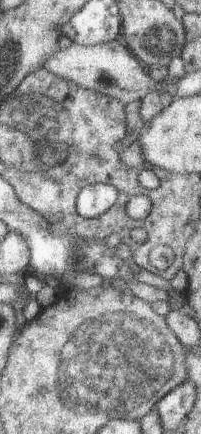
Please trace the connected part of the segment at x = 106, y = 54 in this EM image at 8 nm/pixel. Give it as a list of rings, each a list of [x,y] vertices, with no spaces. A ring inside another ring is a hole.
[[[118,40],[94,46],[80,46],[74,43],[69,48],[61,48],[52,56],[48,56],[43,67],[60,78],[75,82],[82,88],[118,99],[123,106],[130,102],[140,101],[149,92],[164,92],[173,97],[177,96],[178,79],[168,77],[161,81],[153,80],[143,64]]]

